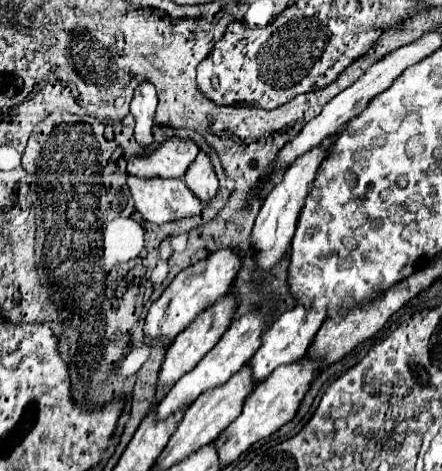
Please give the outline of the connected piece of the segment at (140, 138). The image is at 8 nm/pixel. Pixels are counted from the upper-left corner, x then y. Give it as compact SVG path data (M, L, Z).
M140 81L136 91L134 91L134 99L130 103L130 113L136 121L136 141L140 145L150 145L152 143L152 125L154 125L154 111L158 105L158 95L156 95L156 87L150 81Z

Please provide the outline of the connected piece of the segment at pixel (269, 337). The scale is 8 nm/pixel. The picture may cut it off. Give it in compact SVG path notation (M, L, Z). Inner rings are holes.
M296 305L294 309L282 313L282 315L262 333L262 337L260 337L260 339L262 339L262 345L260 345L260 349L252 355L252 359L248 361L248 367L250 367L250 371L252 371L252 381L254 381L254 385L260 383L260 381L264 381L276 367L300 361L300 359L306 355L306 349L308 349L308 345L312 343L316 331L320 329L320 325L322 325L324 319L326 319L326 315L324 315L322 311L320 311L320 313L308 311L304 305Z

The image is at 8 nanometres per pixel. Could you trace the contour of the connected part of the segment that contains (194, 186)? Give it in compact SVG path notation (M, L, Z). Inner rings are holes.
M206 151L198 153L198 157L188 167L184 179L186 179L186 185L190 187L190 191L196 193L196 197L204 203L208 199L212 199L212 195L216 195L216 191L218 191L218 177L214 173L212 161Z

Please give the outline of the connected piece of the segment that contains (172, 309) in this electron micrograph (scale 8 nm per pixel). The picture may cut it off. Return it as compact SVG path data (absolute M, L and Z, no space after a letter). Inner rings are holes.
M220 249L212 253L208 259L180 271L180 275L176 275L176 279L152 303L144 323L144 337L158 339L170 345L188 327L188 323L192 323L200 313L204 313L204 309L212 307L212 303L216 303L222 295L228 293L230 283L238 269L240 269L240 261L236 253L232 253L232 249Z

